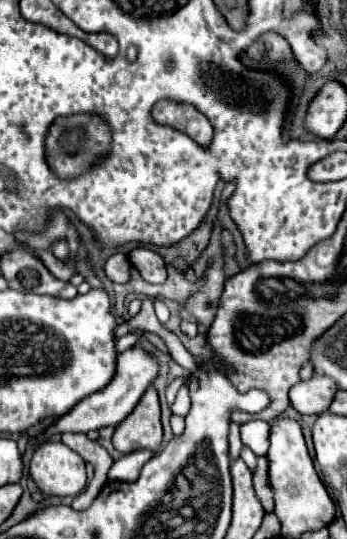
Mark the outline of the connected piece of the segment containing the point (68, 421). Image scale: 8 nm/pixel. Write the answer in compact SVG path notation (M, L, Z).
M130 347L130 349L126 349L124 353L118 355L116 375L110 381L110 385L104 387L102 391L86 397L78 405L74 405L74 409L70 409L70 413L62 415L58 419L58 423L54 423L52 427L48 427L48 431L42 437L48 437L52 433L88 433L92 429L120 425L132 413L132 409L138 405L140 397L152 385L152 381L156 379L158 371L160 371L160 365L158 365L156 355L144 351L142 347Z

